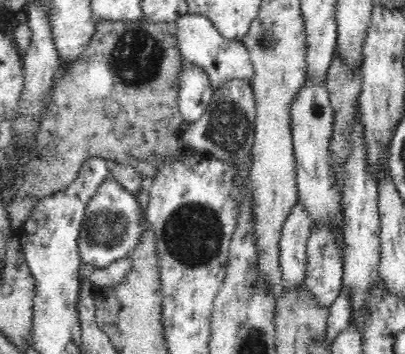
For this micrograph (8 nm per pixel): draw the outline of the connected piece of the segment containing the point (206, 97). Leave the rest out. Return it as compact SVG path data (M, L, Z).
M187 61L182 63L178 91L177 106L188 124L194 123L206 113L214 93L206 73Z

